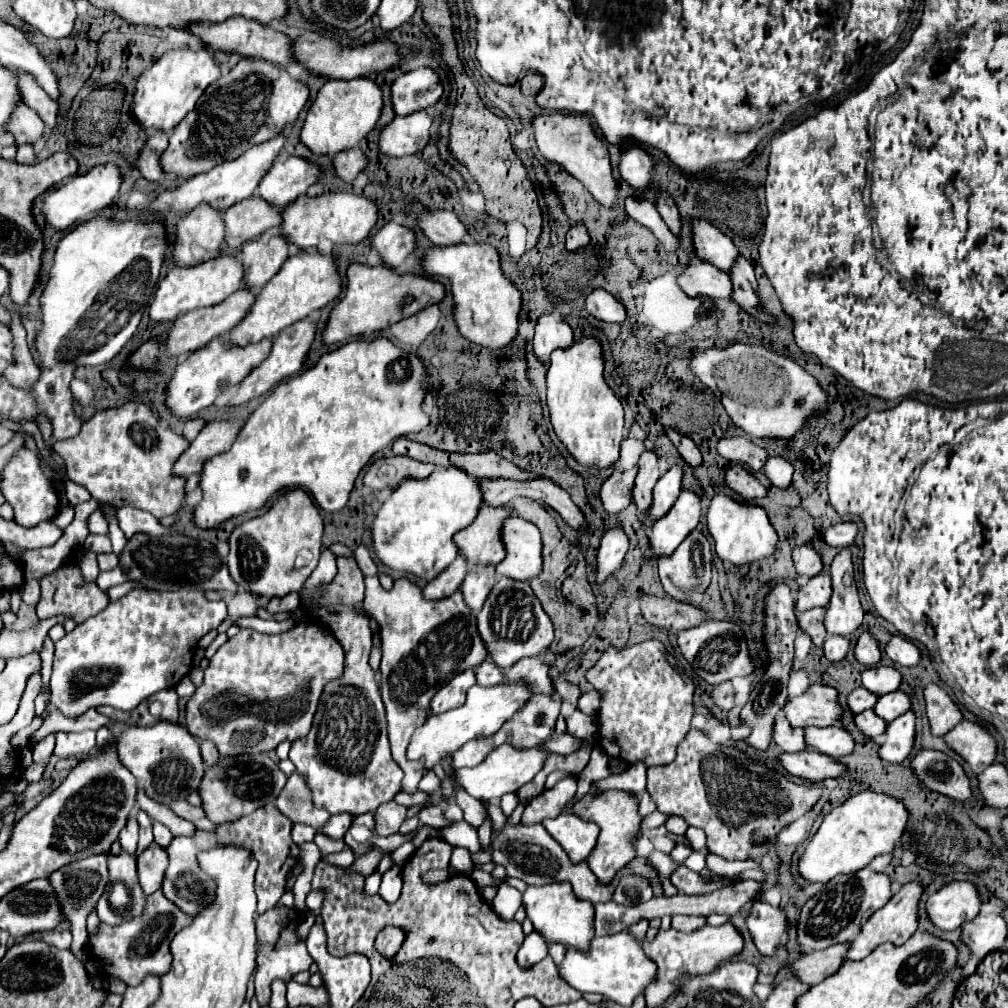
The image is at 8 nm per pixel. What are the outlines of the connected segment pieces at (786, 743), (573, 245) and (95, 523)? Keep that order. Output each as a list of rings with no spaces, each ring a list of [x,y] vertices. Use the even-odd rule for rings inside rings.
[[[785,718],[775,722],[773,740],[783,752],[803,752],[803,750],[807,750],[805,730],[803,728],[797,728],[797,730],[791,728],[791,724]]]
[[[583,222],[575,224],[569,232],[567,232],[567,240],[565,240],[565,248],[567,250],[577,250],[577,248],[583,248],[589,244],[589,232],[587,232],[587,226]]]
[[[99,509],[94,511],[88,519],[88,529],[90,533],[101,534],[101,531],[107,530],[107,527],[101,524],[108,524]]]

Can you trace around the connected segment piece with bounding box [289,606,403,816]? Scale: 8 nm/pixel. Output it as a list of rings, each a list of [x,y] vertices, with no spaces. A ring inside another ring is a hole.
[[[325,606],[317,610],[319,620],[331,628],[333,636],[343,642],[345,650],[345,672],[343,678],[333,680],[323,690],[319,700],[319,708],[315,712],[315,720],[311,732],[291,744],[289,760],[297,766],[297,772],[303,776],[305,784],[313,794],[313,804],[323,808],[331,814],[351,812],[355,816],[363,812],[375,812],[379,804],[393,800],[397,792],[401,792],[403,770],[393,760],[387,740],[387,720],[385,720],[385,706],[381,702],[381,692],[375,682],[375,672],[369,666],[369,652],[371,652],[371,628],[365,616],[359,616],[355,608],[339,608],[339,606]]]

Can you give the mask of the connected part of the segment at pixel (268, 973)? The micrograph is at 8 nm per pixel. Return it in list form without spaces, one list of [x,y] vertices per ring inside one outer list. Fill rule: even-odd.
[[[273,906],[269,912],[257,918],[257,972],[255,972],[255,996],[261,1006],[269,1006],[271,1000],[271,982],[283,980],[289,982],[297,972],[309,970],[311,956],[305,946],[305,940],[299,936],[299,926],[303,916],[293,906]]]

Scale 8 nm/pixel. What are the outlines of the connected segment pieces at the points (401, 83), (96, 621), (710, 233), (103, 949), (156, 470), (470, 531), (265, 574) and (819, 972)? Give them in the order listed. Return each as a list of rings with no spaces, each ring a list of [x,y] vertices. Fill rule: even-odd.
[[[429,66],[399,76],[393,86],[393,106],[397,116],[409,116],[411,112],[435,106],[443,96],[443,84],[435,70]]]
[[[145,586],[129,590],[123,598],[109,602],[99,614],[75,626],[73,632],[65,634],[55,642],[55,662],[51,674],[51,702],[65,716],[81,716],[87,708],[97,708],[101,704],[113,706],[117,710],[131,712],[139,702],[149,696],[175,688],[183,676],[191,672],[193,652],[197,642],[213,628],[225,620],[227,604],[211,602],[203,591],[194,588],[180,588],[178,591],[151,590]]]
[[[693,220],[693,234],[697,256],[713,264],[721,272],[731,272],[735,260],[739,258],[739,250],[731,242],[731,238],[727,238],[723,232],[719,232],[705,220]]]
[[[161,890],[153,892],[147,898],[147,912],[139,920],[129,920],[127,924],[107,926],[101,924],[99,932],[89,938],[89,948],[95,956],[103,960],[103,968],[109,976],[117,976],[127,986],[137,986],[147,976],[163,976],[171,966],[171,948],[169,942],[173,936],[191,924],[191,916],[181,912],[171,900],[163,896]]]
[[[125,402],[123,406],[97,412],[93,418],[83,422],[77,436],[55,442],[55,452],[63,458],[69,478],[85,486],[95,500],[107,502],[115,508],[133,506],[151,512],[155,518],[165,518],[177,514],[185,502],[187,478],[175,476],[173,466],[177,462],[177,456],[181,456],[187,446],[189,440],[185,440],[185,436],[175,432],[169,424],[161,422],[149,406],[145,406],[143,402]]]
[[[509,504],[503,506],[481,506],[479,516],[463,530],[455,534],[455,542],[459,544],[461,554],[469,560],[469,564],[497,564],[505,558],[503,544],[503,524],[511,516],[513,508]]]
[[[301,488],[281,492],[273,506],[253,520],[233,528],[229,536],[229,572],[233,580],[259,596],[285,596],[299,592],[321,556],[323,518],[311,496]]]
[[[845,942],[845,944],[829,946],[825,950],[803,954],[797,962],[791,964],[793,974],[805,984],[815,986],[839,970],[839,966],[845,962],[845,954],[849,948],[851,948],[851,942]]]

